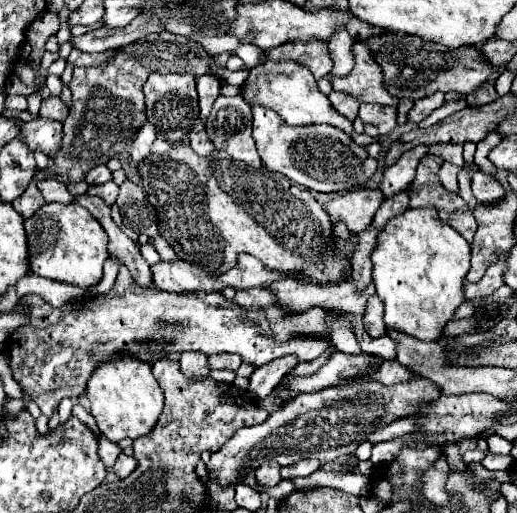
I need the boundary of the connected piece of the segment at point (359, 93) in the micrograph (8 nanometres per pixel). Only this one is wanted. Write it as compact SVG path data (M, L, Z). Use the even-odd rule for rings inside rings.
M359 41L353 43L353 59L355 67L351 73L345 77L333 77L331 87L355 97L359 103L381 103L395 107L397 99L389 97L385 87L381 87L381 69L377 69L377 63L369 57L369 49L365 49Z

